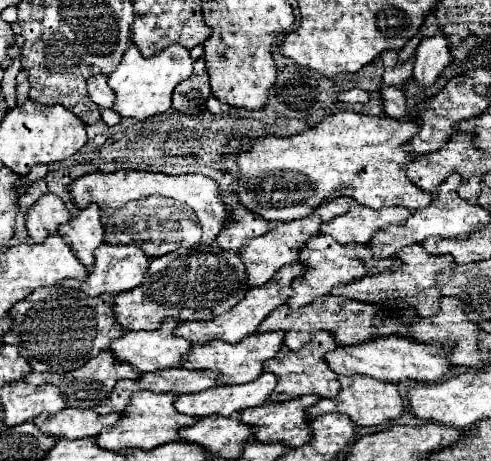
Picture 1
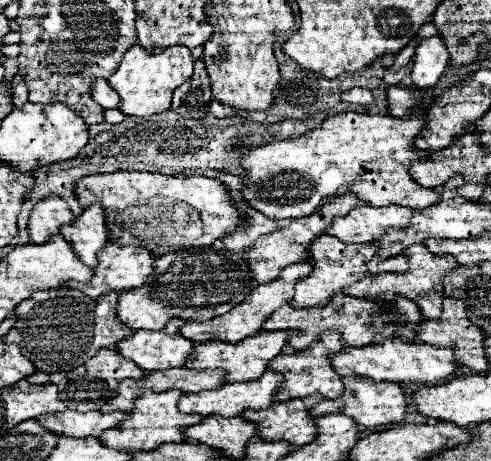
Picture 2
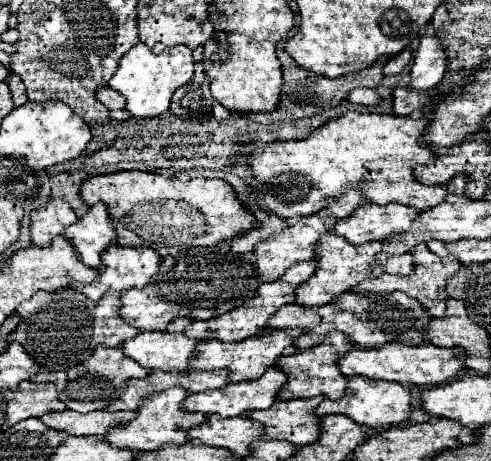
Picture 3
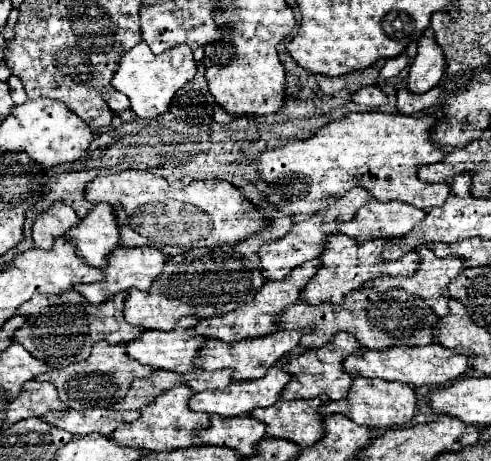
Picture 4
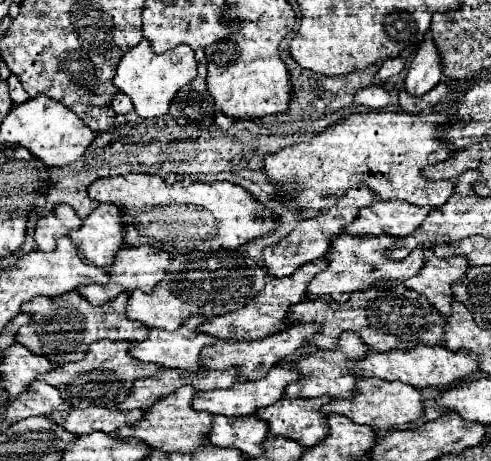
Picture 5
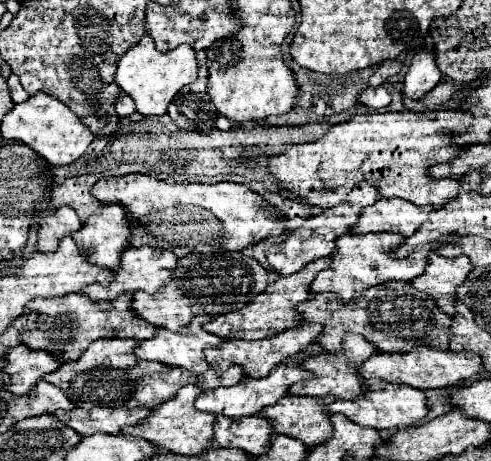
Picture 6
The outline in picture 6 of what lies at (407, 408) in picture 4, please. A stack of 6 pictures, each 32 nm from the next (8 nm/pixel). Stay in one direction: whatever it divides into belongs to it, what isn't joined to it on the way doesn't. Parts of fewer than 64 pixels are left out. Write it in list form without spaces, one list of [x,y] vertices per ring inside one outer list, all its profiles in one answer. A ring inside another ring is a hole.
[[[366,380],[366,388],[368,394],[356,400],[334,400],[332,404],[328,404],[328,412],[340,412],[346,418],[350,418],[352,422],[360,424],[360,426],[370,426],[376,430],[390,430],[390,428],[408,428],[414,422],[422,420],[428,416],[430,406],[426,400],[426,394],[422,390],[416,390],[412,386],[404,386],[404,384],[388,384],[382,380]]]

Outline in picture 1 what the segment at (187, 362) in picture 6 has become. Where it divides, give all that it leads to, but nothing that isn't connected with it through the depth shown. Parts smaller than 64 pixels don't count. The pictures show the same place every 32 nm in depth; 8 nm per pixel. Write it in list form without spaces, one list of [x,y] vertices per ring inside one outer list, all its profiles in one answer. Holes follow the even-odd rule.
[[[166,320],[160,330],[152,332],[128,332],[110,348],[116,358],[134,364],[138,372],[178,368],[190,352],[190,342],[180,336],[174,336],[174,322],[176,320]]]

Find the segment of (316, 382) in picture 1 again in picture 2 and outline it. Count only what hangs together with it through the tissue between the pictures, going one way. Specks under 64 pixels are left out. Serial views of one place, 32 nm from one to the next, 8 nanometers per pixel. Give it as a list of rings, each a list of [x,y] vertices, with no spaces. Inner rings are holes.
[[[326,332],[320,336],[316,344],[310,348],[296,352],[296,354],[282,354],[276,360],[272,360],[270,368],[280,370],[284,374],[284,384],[276,390],[276,400],[292,400],[292,398],[302,398],[302,396],[312,396],[312,394],[322,394],[324,398],[336,400],[344,392],[344,382],[340,374],[332,368],[332,356],[344,350],[344,342],[338,332]]]

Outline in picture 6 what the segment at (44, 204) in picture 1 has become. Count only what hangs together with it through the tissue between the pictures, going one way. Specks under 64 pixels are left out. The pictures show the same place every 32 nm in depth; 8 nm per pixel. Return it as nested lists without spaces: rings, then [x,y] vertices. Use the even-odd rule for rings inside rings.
[[[70,206],[58,208],[56,214],[44,218],[38,228],[38,250],[40,252],[56,252],[60,238],[82,228],[78,214]]]

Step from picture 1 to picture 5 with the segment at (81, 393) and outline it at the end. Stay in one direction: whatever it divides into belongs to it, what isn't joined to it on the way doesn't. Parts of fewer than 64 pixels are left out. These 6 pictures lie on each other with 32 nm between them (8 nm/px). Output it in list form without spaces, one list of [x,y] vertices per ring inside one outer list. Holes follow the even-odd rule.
[[[100,340],[90,346],[88,354],[80,362],[64,364],[64,366],[40,376],[40,380],[60,388],[64,400],[68,400],[68,404],[72,404],[74,408],[90,408],[90,406],[116,408],[120,402],[126,400],[128,392],[134,386],[134,380],[152,376],[162,370],[162,366],[158,366],[158,364],[140,362],[140,360],[132,358],[130,346],[132,346],[132,342],[128,342],[128,340],[116,340],[116,342]]]

